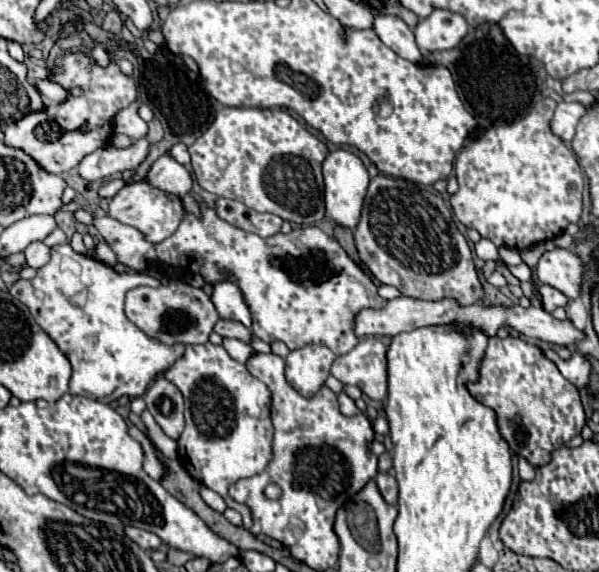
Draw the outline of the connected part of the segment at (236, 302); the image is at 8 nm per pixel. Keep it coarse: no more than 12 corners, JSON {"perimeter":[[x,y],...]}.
{"perimeter":[[231,282],[213,286],[219,318],[251,328],[251,312]]}

